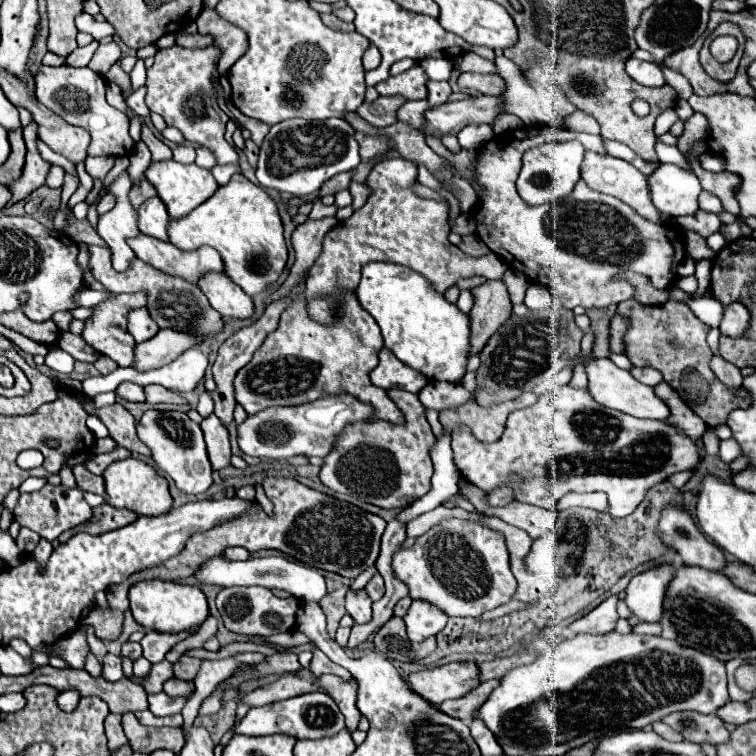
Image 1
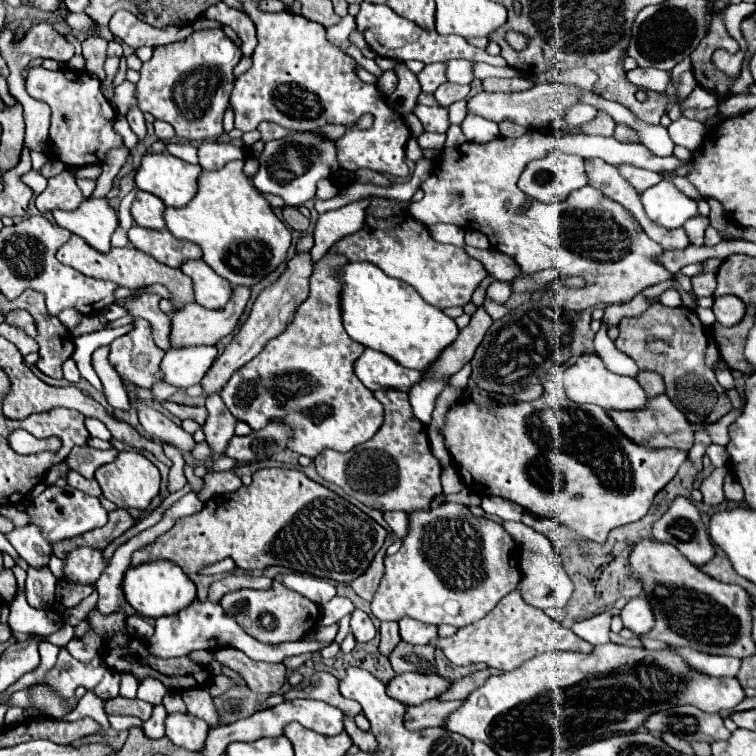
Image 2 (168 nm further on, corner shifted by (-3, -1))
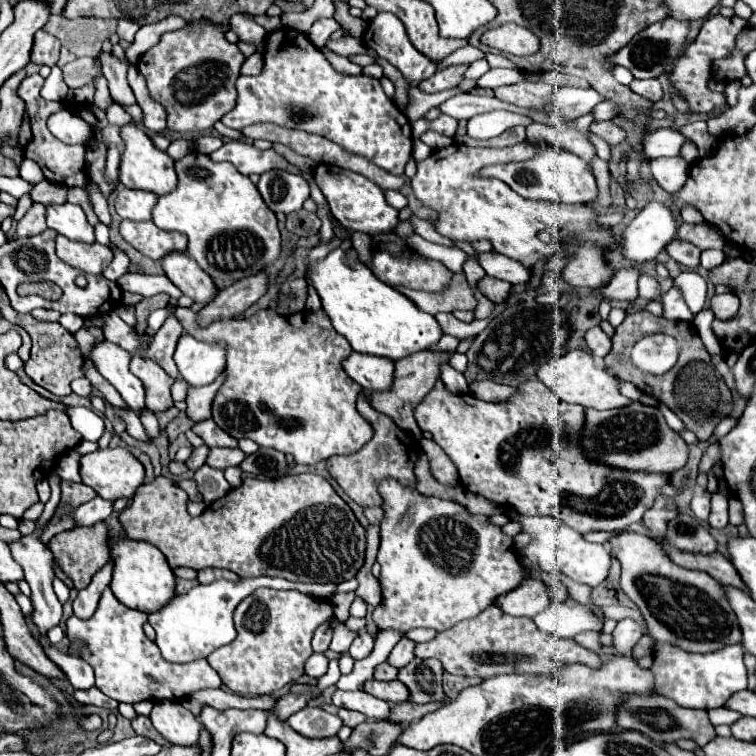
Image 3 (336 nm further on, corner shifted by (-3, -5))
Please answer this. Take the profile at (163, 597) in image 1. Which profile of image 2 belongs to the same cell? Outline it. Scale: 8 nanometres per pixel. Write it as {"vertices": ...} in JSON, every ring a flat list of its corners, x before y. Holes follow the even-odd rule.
{"vertices":[[157,560,155,564,139,564,129,568,123,578,123,592,125,600,147,618,159,618,177,614,185,606,189,606,195,596,195,584,185,576,185,572,177,564,167,564,167,560]]}

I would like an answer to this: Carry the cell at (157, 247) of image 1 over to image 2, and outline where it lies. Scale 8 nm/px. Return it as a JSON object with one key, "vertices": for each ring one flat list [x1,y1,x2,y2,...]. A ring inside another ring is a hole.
{"vertices":[[131,226,127,236,137,250,153,256,157,262,171,268,179,268,187,260,201,258,201,248,197,244,191,244,189,240,179,240,171,236,171,232,167,230,155,232,155,230]]}

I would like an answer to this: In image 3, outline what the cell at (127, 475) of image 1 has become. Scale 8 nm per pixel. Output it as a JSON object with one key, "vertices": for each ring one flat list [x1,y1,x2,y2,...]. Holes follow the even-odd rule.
{"vertices":[[105,448,105,450,95,450,95,452,83,456,81,478,83,478,83,484,91,486,105,500,111,500,111,502,115,502,119,498,131,500,135,496,137,488,145,482,145,468,129,450]]}

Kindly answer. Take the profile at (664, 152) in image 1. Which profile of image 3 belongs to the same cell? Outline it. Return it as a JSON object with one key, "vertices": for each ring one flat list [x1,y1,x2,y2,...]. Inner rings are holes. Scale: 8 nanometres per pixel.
{"vertices":[[669,128,645,130,641,134,641,148,649,160,661,158,661,156,679,156,683,142,685,142,685,136]]}

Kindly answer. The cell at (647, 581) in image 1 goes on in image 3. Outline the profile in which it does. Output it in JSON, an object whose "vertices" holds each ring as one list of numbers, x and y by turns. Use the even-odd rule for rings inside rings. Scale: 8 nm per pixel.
{"vertices":[[625,618,617,622,617,628,613,630,613,646,615,646,615,654,631,654,631,648,639,642,639,638,643,636,643,628,641,622]]}

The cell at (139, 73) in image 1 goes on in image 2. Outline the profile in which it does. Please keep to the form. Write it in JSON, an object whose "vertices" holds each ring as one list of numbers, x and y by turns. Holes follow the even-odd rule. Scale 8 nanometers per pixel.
{"vertices":[[127,80,123,84,119,84,115,88,115,98,113,98,111,106,117,112,117,116,125,116,127,110,131,106,135,106,135,84,131,84]]}

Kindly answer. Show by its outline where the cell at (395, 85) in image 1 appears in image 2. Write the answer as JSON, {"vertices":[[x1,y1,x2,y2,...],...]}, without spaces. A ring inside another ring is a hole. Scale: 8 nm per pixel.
{"vertices":[[441,62,429,64,429,66,425,66,425,68,417,74,417,78,419,78,419,84,423,86,421,90,427,92,427,94,433,94,443,82,447,82,445,64,441,64]]}

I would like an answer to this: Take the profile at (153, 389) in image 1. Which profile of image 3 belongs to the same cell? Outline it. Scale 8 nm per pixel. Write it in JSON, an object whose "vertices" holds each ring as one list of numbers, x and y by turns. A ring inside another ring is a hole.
{"vertices":[[209,418,209,420,201,420,201,422,195,422,193,430,195,430,195,434,201,436,201,438,205,440,205,444,211,446,211,448,213,448,213,446,225,446,225,448,237,446,237,440,231,438,225,430,221,430,211,418]]}

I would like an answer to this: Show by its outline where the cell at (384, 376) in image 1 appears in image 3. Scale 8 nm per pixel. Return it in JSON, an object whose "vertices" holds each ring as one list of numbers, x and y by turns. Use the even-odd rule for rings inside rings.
{"vertices":[[353,352,343,362,345,372,353,378,363,390,371,392,385,392,391,388,395,378,395,364,393,360,383,360,381,356,363,356]]}

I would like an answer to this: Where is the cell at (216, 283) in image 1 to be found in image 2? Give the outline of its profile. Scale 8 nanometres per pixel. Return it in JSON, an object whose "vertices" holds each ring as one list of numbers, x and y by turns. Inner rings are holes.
{"vertices":[[203,260,183,262,181,272,187,274,193,282,195,302,203,308,223,308,231,298,231,286,227,280,219,278]]}

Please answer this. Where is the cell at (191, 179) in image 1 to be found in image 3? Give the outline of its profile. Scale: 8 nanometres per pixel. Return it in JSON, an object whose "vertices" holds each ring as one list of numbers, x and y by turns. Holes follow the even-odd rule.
{"vertices":[[131,124,121,126,121,136,125,142,125,150,121,156,121,166,119,166,121,182,131,190,147,190,147,192,153,192,157,196,165,196,165,194,173,192,177,186,175,160,169,154,157,150,153,146,151,138,137,126,131,126]]}

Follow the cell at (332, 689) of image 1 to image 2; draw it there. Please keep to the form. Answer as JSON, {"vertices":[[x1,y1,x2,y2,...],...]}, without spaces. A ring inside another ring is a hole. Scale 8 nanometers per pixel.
{"vertices":[[345,716,345,732,351,736,353,744,359,746,359,750,363,750,363,752,377,752,379,746,377,746,375,736,373,736,371,732,359,730,359,728,355,726,355,722,353,722,353,718,349,718,349,716]]}

